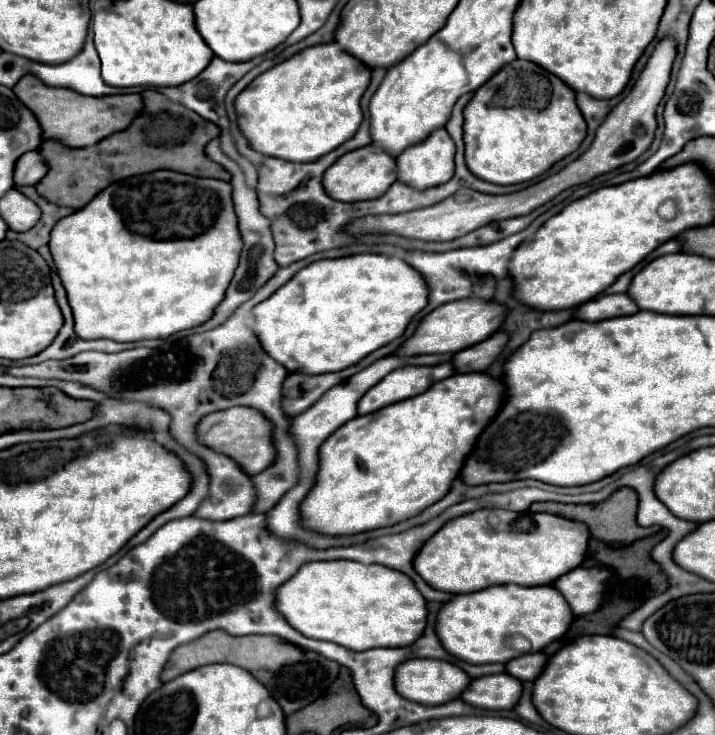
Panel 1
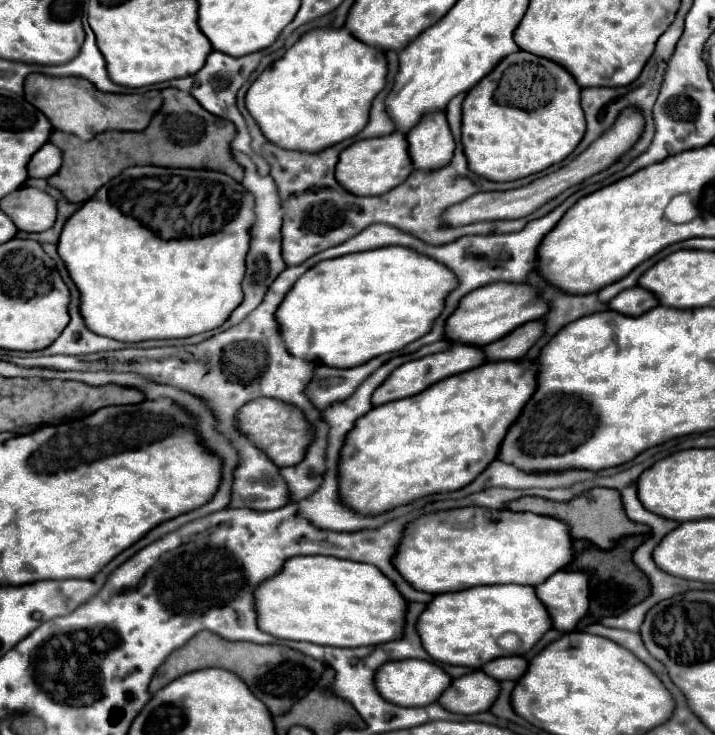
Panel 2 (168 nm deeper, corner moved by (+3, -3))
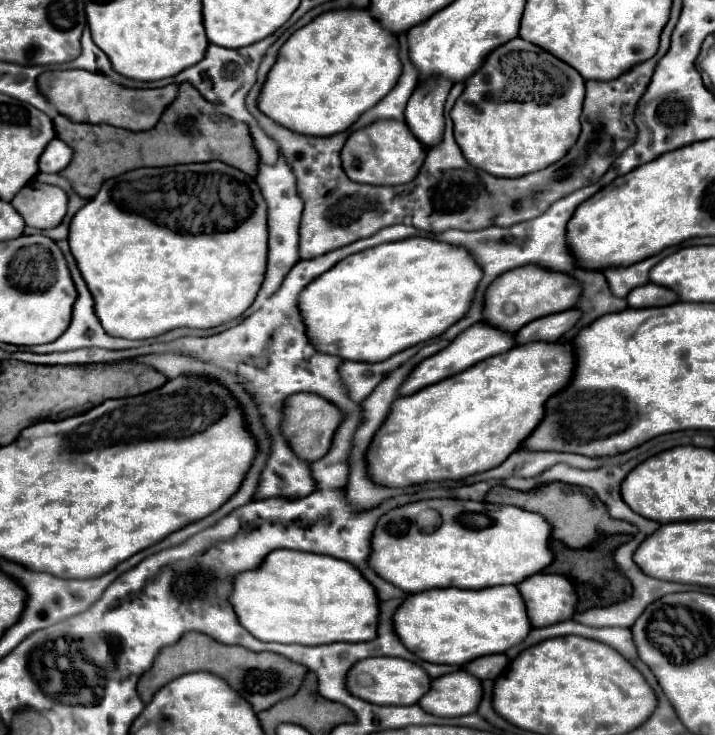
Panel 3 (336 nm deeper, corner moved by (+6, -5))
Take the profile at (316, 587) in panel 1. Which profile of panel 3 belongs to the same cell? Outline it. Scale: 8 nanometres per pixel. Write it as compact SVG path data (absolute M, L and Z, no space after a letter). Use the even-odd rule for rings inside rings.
M275 550L265 558L261 568L235 576L231 604L237 610L241 626L263 642L319 646L377 638L377 590L349 562L329 556Z

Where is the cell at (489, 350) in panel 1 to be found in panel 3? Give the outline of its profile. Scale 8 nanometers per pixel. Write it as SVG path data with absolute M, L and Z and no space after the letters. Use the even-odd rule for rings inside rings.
M565 310L559 314L537 318L515 334L515 346L523 346L529 342L555 342L579 320L579 316L579 310Z

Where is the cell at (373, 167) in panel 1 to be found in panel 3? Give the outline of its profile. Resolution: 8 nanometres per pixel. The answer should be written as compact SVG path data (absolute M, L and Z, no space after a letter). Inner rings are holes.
M377 120L367 128L361 128L353 132L343 150L341 150L341 162L345 174L353 182L361 184L377 184L377 186L395 186L405 184L413 180L427 156L427 150L421 146L421 142L415 140L415 136L409 132L405 122L397 120Z

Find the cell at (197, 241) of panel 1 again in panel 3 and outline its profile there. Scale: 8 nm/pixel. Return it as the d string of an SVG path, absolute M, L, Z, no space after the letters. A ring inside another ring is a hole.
M223 162L137 168L103 182L99 194L73 216L67 240L107 334L145 340L175 328L213 328L239 318L263 282L267 204L251 176ZM151 196L163 196L163 204ZM139 204L143 204L143 212ZM159 212L171 220L171 228L157 216Z

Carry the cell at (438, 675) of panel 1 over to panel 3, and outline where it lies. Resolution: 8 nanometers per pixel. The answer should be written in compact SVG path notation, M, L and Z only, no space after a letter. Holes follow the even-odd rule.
M369 658L357 662L347 676L347 688L351 694L371 702L371 704L395 704L395 706L411 706L421 700L421 694L429 690L431 676L419 666L403 658Z

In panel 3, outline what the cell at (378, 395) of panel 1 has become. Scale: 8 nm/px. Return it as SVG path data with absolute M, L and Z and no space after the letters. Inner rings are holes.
M479 322L479 324L475 324L475 326L467 328L467 330L463 330L463 332L461 332L447 348L443 348L441 352L437 352L437 354L425 358L425 360L421 360L421 362L409 372L409 376L405 378L405 382L399 386L399 396L411 396L411 394L419 392L419 390L425 388L425 386L437 384L437 382L441 382L441 380L445 380L445 378L449 378L449 376L453 376L453 374L459 374L459 372L463 372L463 370L475 366L475 364L481 362L481 360L487 360L487 358L497 356L497 354L501 354L501 352L507 352L511 346L513 346L513 336L511 336L511 334L503 334L501 330L495 330L493 326L485 326L485 324Z

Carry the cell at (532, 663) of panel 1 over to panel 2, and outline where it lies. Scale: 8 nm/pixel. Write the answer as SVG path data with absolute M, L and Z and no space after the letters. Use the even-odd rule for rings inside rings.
M500 656L484 664L484 672L494 680L518 680L528 668L528 662L522 656Z

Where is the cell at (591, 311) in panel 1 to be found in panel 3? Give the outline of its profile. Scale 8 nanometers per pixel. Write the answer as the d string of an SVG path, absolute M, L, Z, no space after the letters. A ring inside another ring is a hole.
M645 284L645 286L633 288L625 300L629 308L651 308L651 306L669 306L677 302L677 296L657 284Z

